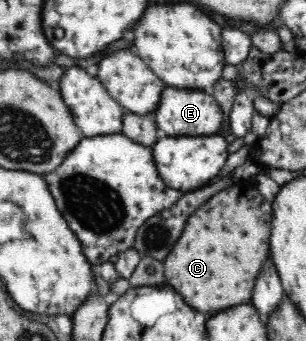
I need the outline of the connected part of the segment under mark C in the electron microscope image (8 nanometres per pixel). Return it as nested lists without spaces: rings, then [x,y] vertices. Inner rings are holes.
[[[232,185],[218,191],[204,203],[201,211],[193,215],[193,219],[187,221],[181,239],[173,247],[171,255],[165,257],[165,283],[171,285],[185,299],[185,303],[189,303],[189,307],[207,315],[217,315],[229,307],[251,303],[255,281],[269,257],[272,220],[272,202],[259,190]]]

